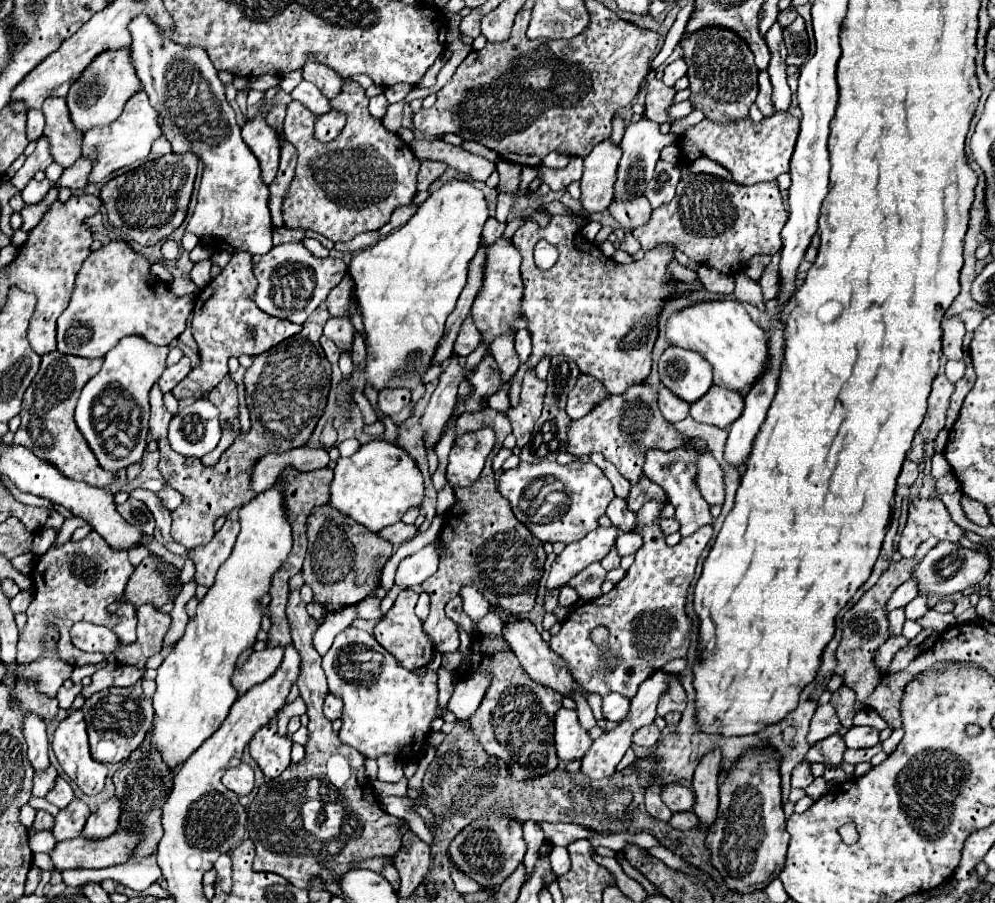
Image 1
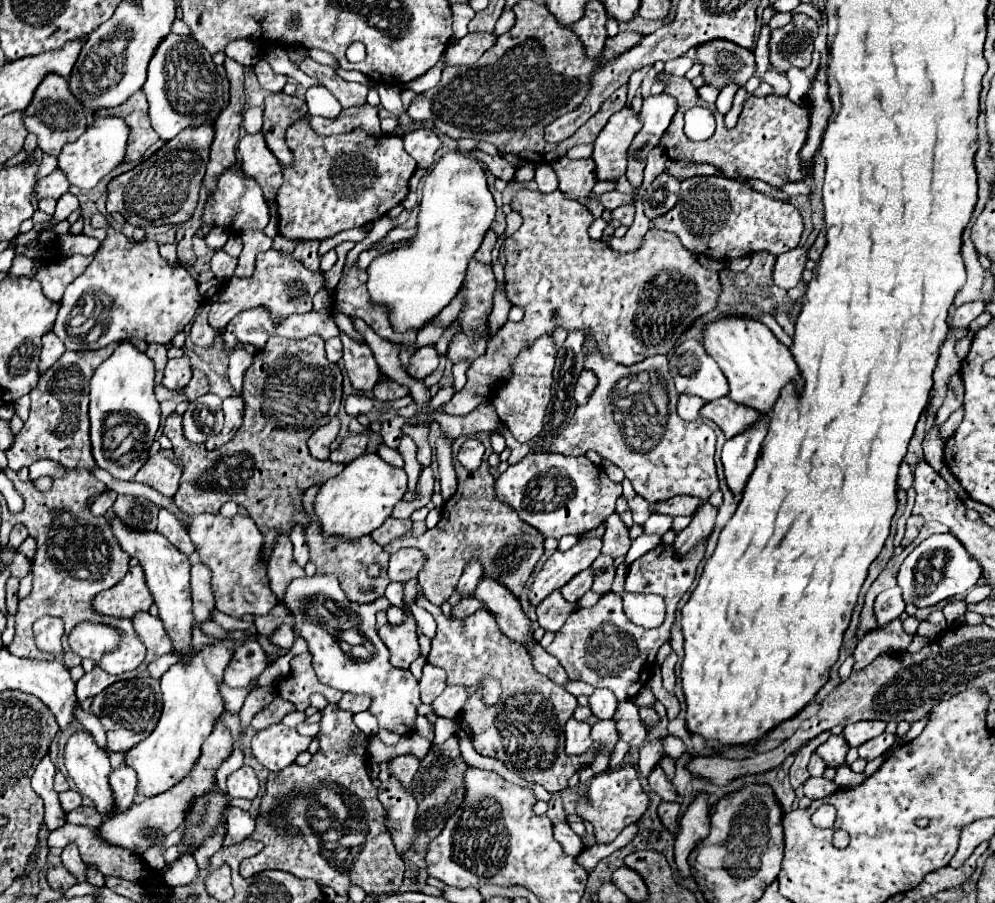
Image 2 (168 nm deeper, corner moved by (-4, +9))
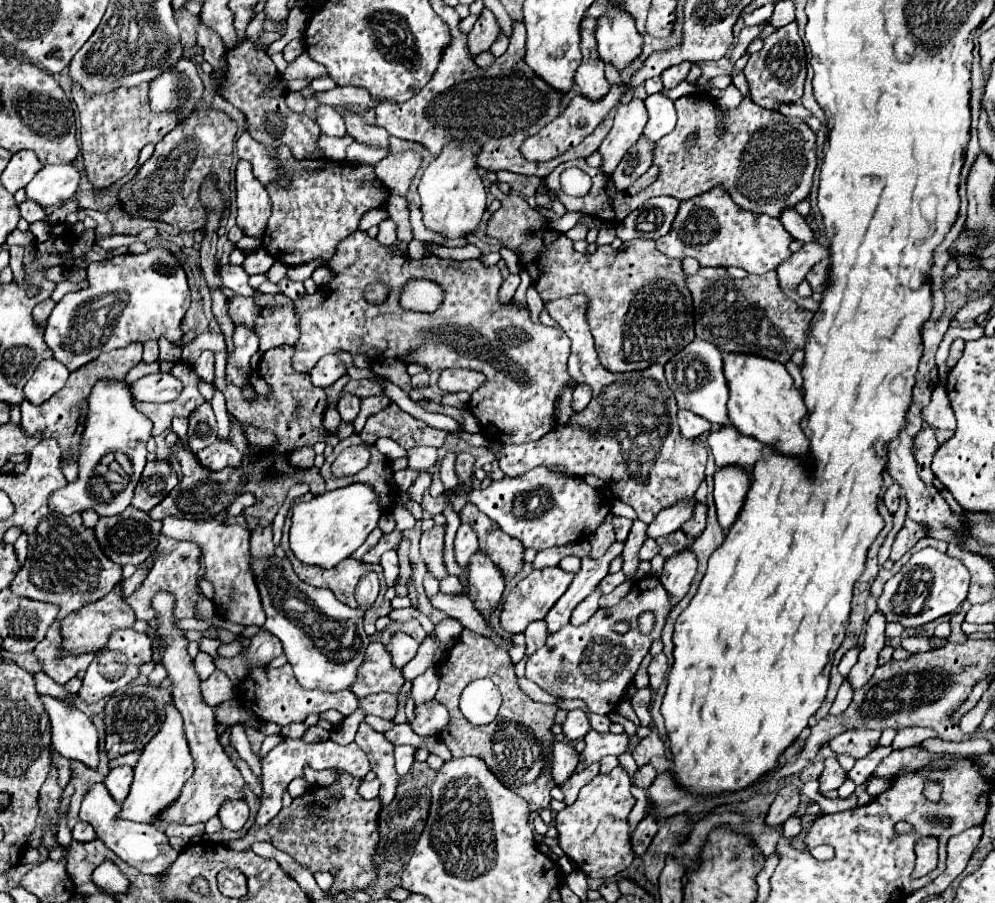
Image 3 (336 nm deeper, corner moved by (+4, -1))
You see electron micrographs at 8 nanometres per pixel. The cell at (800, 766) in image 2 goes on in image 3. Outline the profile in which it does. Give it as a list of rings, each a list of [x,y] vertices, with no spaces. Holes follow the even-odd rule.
[[[793,784],[783,786],[783,788],[777,792],[773,804],[769,806],[765,824],[777,828],[777,826],[781,826],[785,820],[789,820],[791,816],[797,816],[799,802],[801,802],[801,792],[799,792],[799,788],[793,786]]]

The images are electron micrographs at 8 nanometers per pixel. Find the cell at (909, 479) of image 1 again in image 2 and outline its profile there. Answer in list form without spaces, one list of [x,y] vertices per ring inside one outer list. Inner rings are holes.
[[[903,462],[903,464],[901,464],[901,468],[899,468],[897,484],[899,484],[903,490],[907,490],[907,488],[911,488],[911,486],[913,486],[913,470],[909,468],[909,464],[907,464],[907,462]]]

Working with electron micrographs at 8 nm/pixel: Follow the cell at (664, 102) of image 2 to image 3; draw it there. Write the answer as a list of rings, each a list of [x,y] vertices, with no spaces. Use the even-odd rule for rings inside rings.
[[[653,94],[645,98],[645,108],[649,112],[649,122],[643,130],[643,136],[647,140],[657,142],[657,138],[663,138],[675,128],[675,122],[677,122],[675,104],[665,94]]]

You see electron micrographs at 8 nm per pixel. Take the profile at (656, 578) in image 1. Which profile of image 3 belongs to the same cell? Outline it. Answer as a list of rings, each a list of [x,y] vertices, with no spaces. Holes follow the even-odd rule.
[[[643,578],[643,580],[639,580],[639,582],[633,584],[631,592],[623,598],[621,604],[611,606],[611,608],[599,608],[589,618],[589,622],[585,622],[581,626],[567,624],[557,634],[551,634],[547,638],[547,644],[541,650],[537,650],[527,660],[525,678],[529,678],[531,682],[535,682],[537,686],[541,686],[545,692],[549,692],[555,698],[579,698],[579,700],[587,702],[587,706],[589,706],[591,712],[595,712],[595,714],[609,714],[611,710],[615,710],[615,706],[625,696],[625,690],[633,682],[633,676],[635,676],[641,660],[649,652],[651,642],[661,636],[667,612],[669,612],[669,600],[665,598],[665,588],[661,586],[661,582],[657,578]],[[643,612],[651,612],[655,616],[655,626],[653,626],[653,630],[649,634],[643,634],[639,630],[639,624],[637,624],[639,614],[643,614]],[[619,620],[625,620],[625,622],[631,624],[631,630],[625,636],[619,636],[619,634],[613,632],[613,624],[619,622]]]

